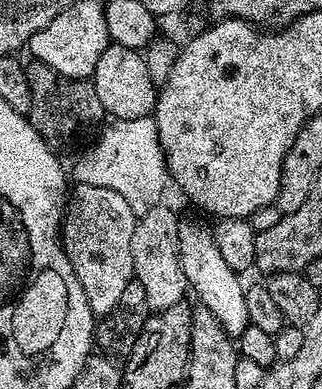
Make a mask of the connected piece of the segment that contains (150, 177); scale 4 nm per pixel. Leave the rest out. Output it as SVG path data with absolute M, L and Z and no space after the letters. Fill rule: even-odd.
M153 117L136 120L113 119L103 125L96 141L85 152L77 155L78 163L72 170L72 178L78 184L96 184L96 188L112 188L132 208L135 216L152 212L163 205L168 186L166 157ZM111 125L111 126L110 126ZM75 178L75 179L74 179Z

